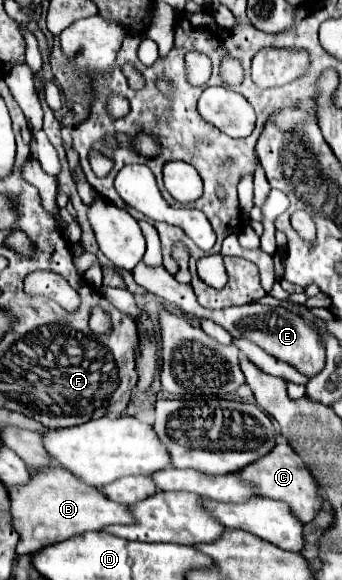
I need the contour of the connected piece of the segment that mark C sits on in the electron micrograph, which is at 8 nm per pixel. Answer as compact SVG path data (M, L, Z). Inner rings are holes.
M288 443L276 445L272 449L272 453L268 453L266 457L262 457L256 463L244 467L240 471L240 477L248 479L248 481L254 481L258 485L260 495L288 503L292 507L294 515L302 523L310 523L316 517L316 513L322 509L322 497L320 497L320 489L316 485L316 479L312 477L306 463L298 457L298 453Z

